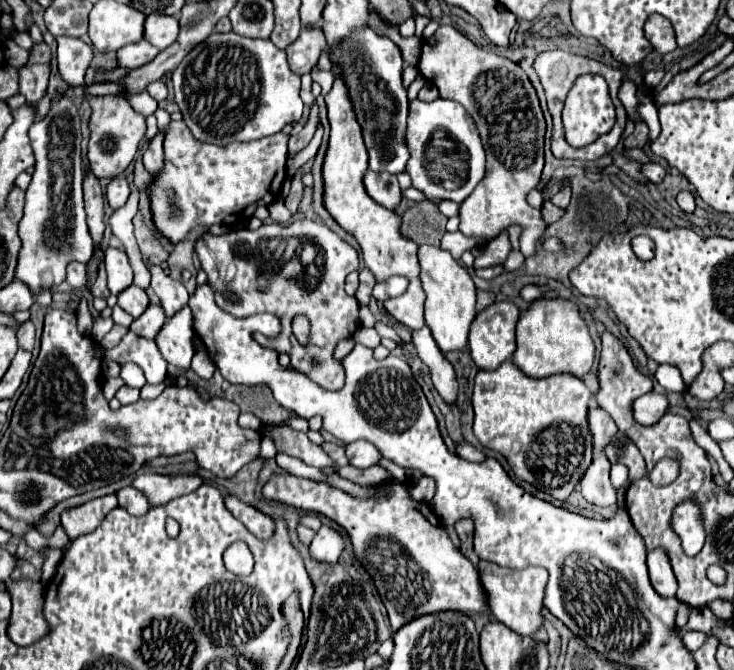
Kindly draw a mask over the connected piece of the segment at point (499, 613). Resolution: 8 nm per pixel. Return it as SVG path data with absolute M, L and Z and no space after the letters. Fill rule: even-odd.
M480 564L480 580L486 592L486 602L496 620L516 630L518 634L536 634L542 626L542 598L544 586L548 582L548 572L544 568L526 568L526 570L510 570L498 564Z

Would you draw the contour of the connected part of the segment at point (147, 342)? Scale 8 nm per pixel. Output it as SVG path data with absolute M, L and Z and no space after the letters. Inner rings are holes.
M128 330L128 334L116 348L105 350L104 357L105 361L112 360L118 364L136 362L144 370L148 384L166 380L166 360L162 358L156 342L150 338L142 338L132 330Z

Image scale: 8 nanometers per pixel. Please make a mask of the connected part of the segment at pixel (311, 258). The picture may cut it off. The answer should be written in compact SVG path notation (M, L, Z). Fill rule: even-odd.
M296 220L292 224L262 224L258 230L230 230L222 236L204 232L194 242L194 250L208 274L208 282L218 288L216 298L222 296L220 288L230 288L242 298L238 304L232 304L232 316L246 318L260 312L270 312L280 318L282 330L278 338L254 334L254 339L261 346L290 354L292 368L304 370L304 374L308 374L320 386L326 386L326 390L340 390L344 386L344 370L340 362L334 360L332 352L342 338L350 338L356 332L360 308L358 300L344 292L344 278L358 270L358 252L348 242L344 242L322 222ZM290 240L308 244L308 252L306 248L296 248L290 252ZM278 264L292 264L292 270ZM296 314L306 314L314 324L308 346L302 346L292 334L290 320Z

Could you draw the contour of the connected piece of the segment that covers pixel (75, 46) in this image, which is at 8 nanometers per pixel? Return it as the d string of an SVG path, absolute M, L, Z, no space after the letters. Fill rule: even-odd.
M60 36L58 40L58 70L60 76L74 88L84 84L84 74L92 62L92 46L80 38Z

